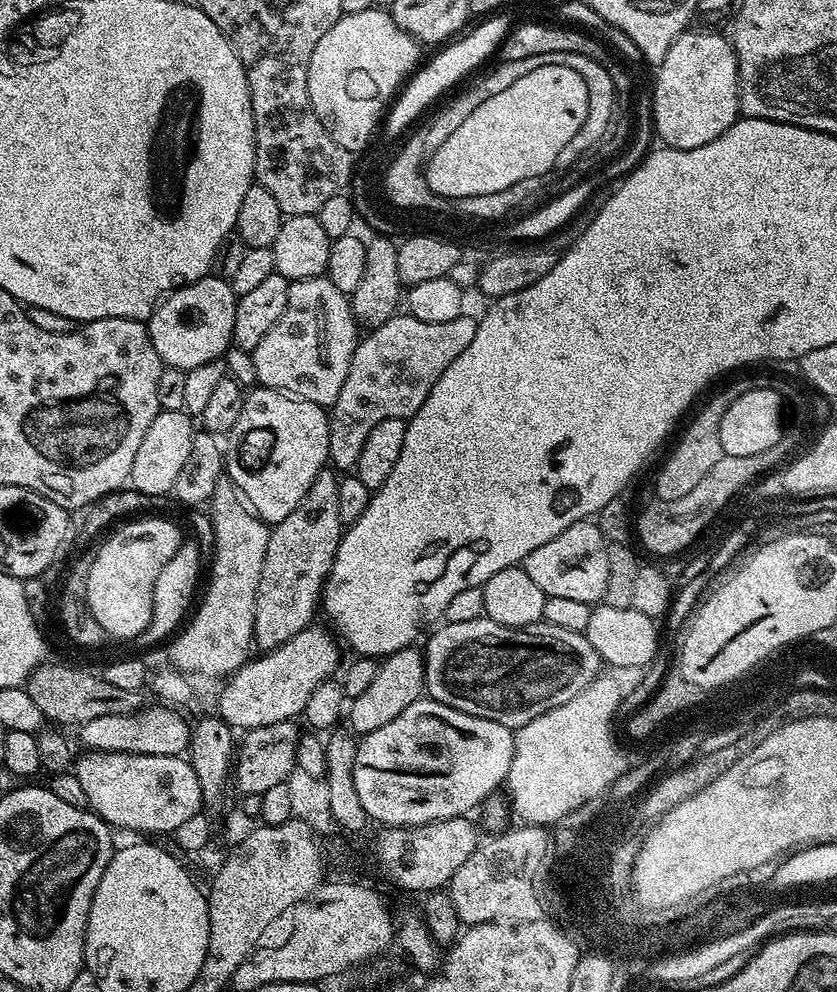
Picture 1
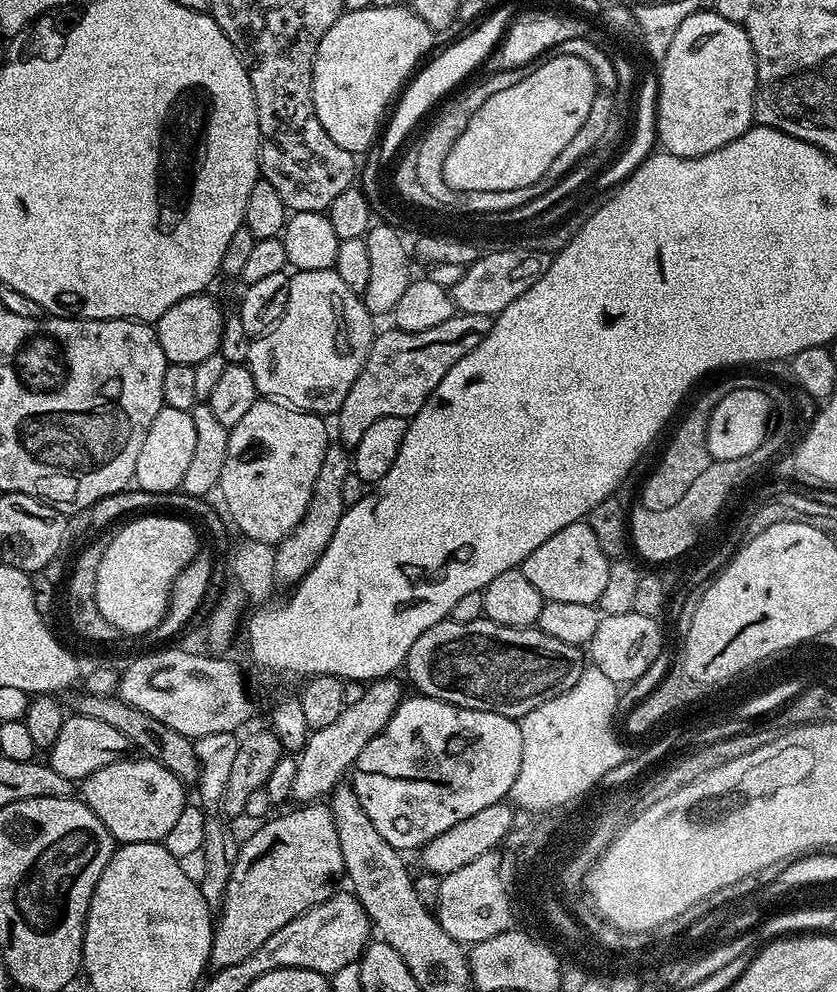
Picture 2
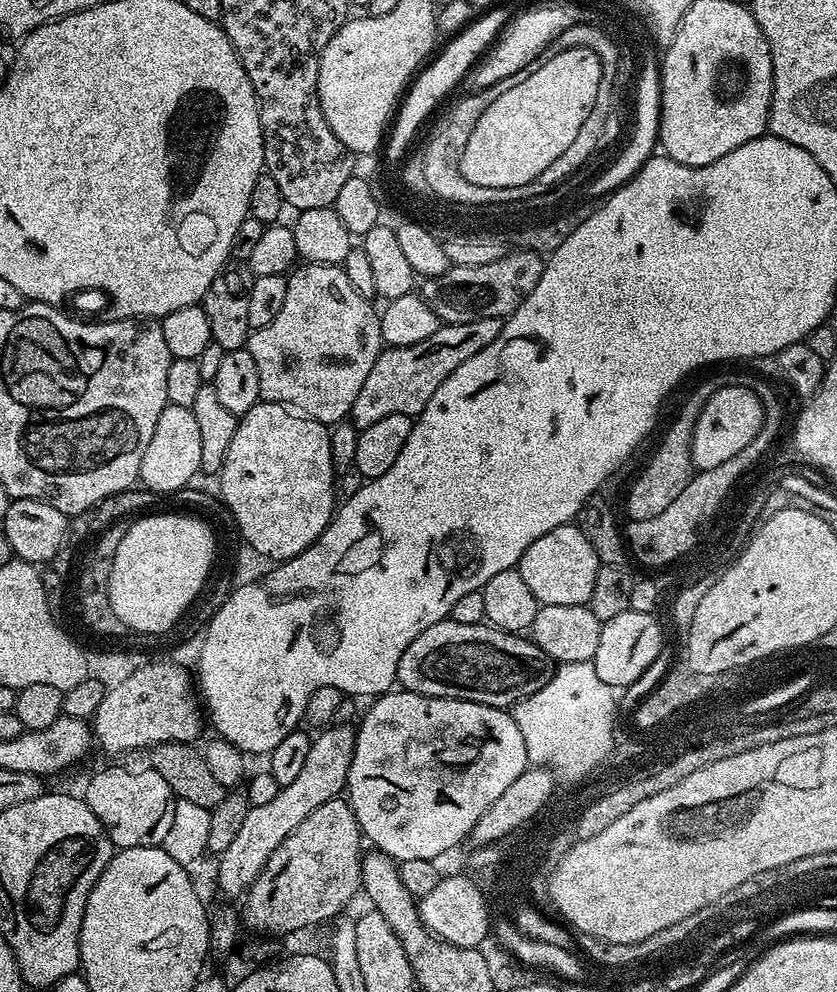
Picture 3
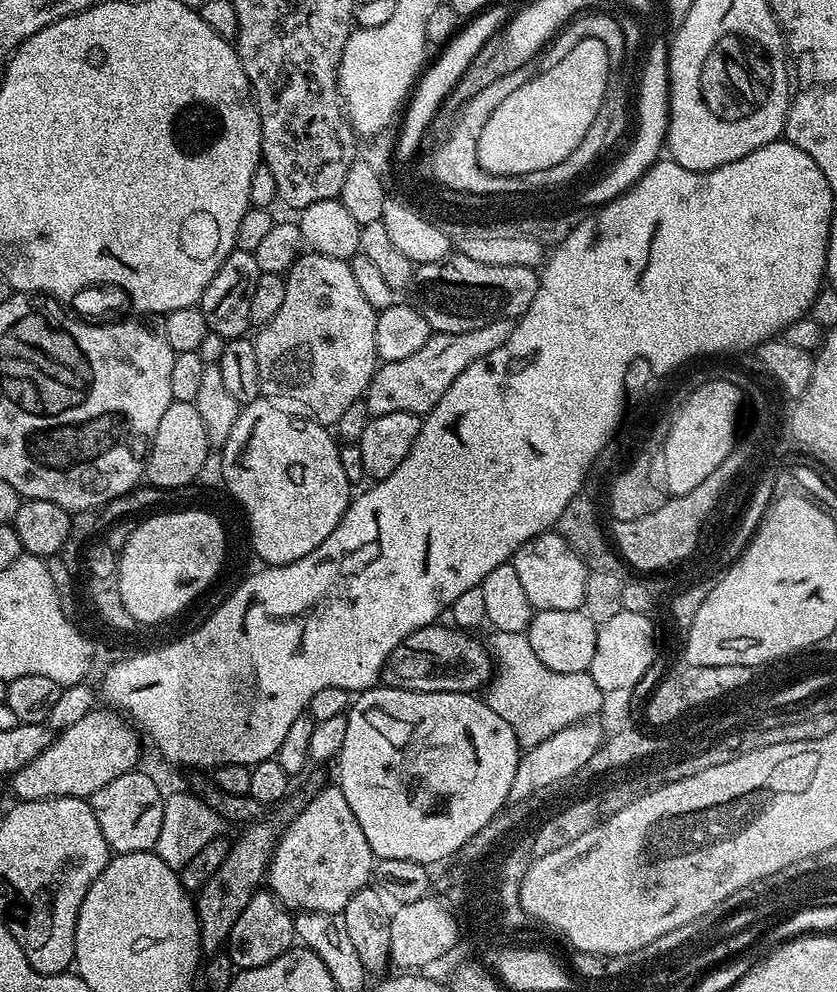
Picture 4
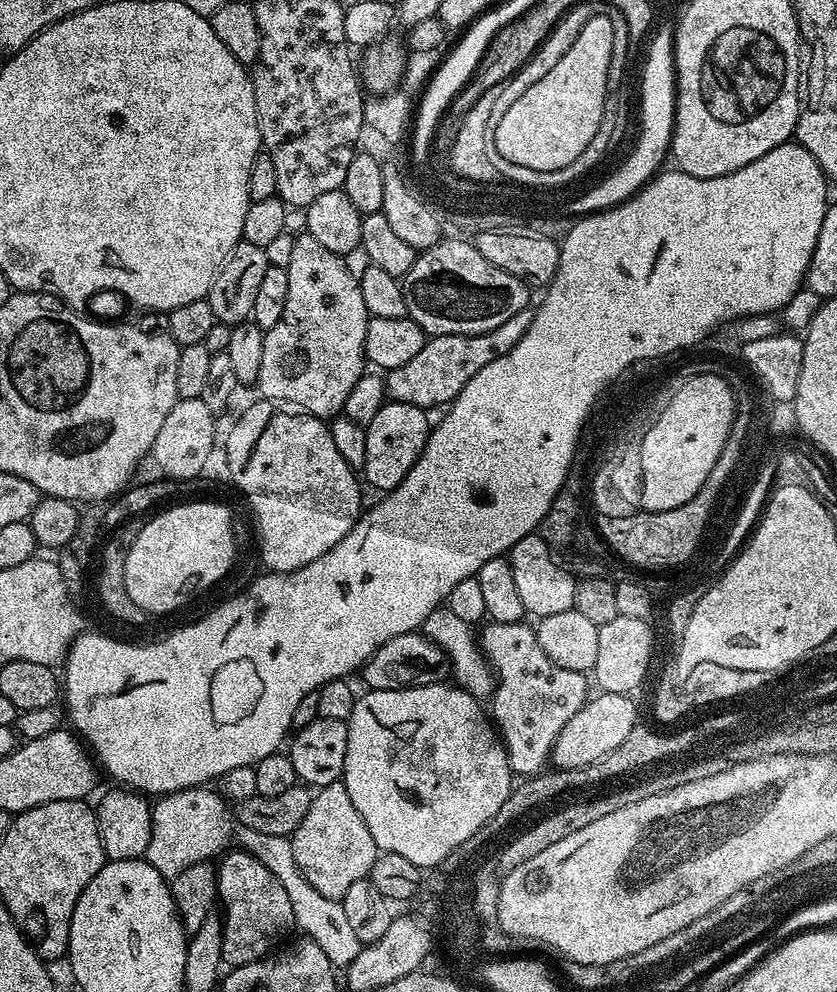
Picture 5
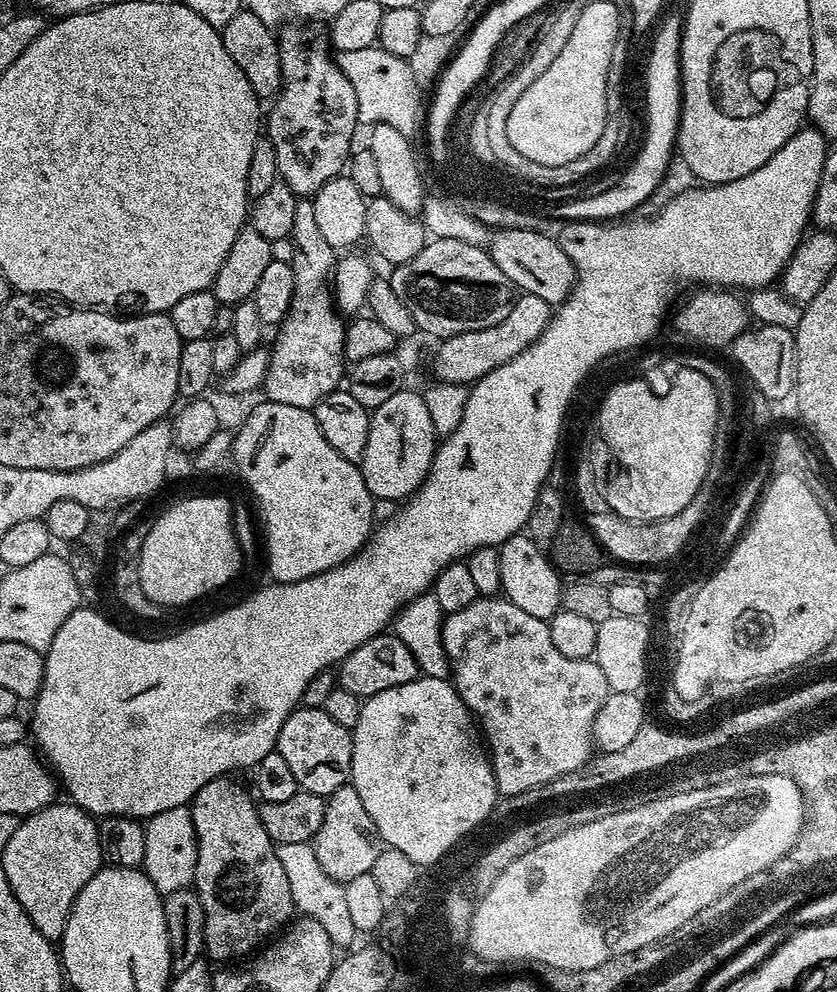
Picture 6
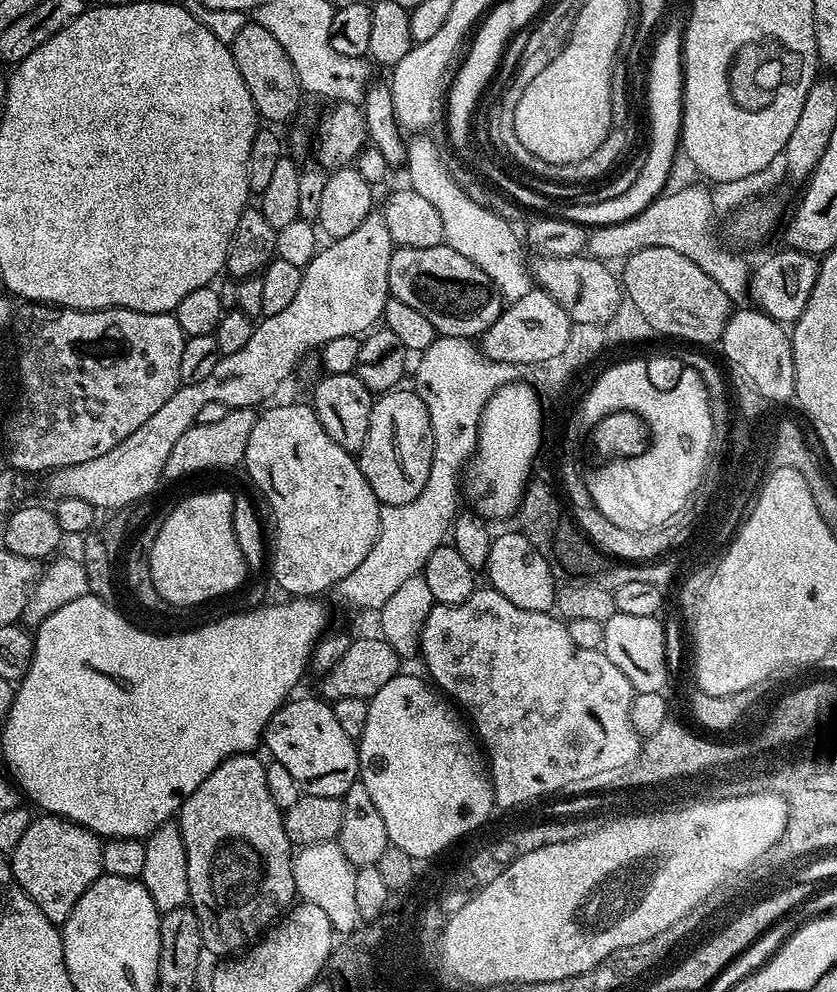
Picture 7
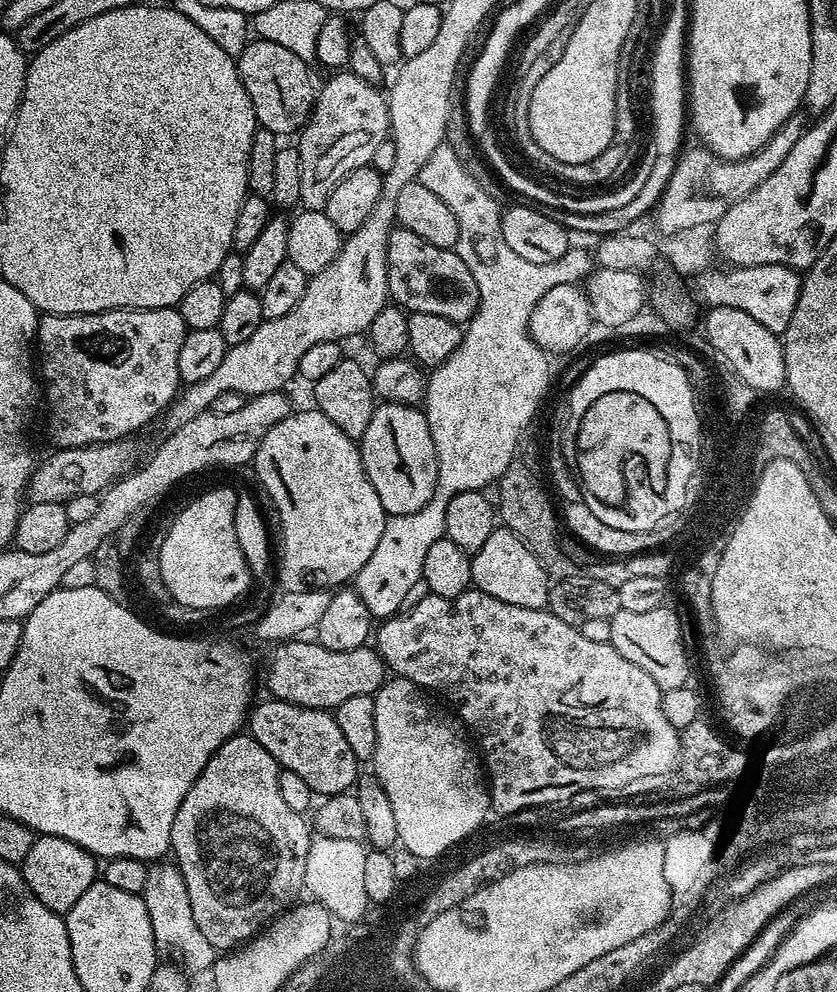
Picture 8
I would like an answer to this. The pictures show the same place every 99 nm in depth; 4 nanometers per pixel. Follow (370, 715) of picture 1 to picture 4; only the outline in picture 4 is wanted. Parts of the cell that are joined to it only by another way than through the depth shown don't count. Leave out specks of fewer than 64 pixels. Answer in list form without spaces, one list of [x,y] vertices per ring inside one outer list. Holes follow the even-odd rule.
[[[253,822],[247,825],[241,831],[244,833],[236,841],[231,841],[226,862],[222,862],[222,866],[214,870],[203,888],[195,893],[196,917],[200,920],[200,947],[205,953],[219,953],[227,945],[230,930],[234,930],[234,922],[238,922],[238,914],[246,910],[246,902],[250,902],[265,879],[278,832],[264,823]]]

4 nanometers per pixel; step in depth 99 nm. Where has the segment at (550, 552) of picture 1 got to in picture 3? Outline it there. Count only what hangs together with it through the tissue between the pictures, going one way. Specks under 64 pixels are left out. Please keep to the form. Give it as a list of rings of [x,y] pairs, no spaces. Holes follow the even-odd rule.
[[[573,522],[550,530],[550,534],[542,534],[538,542],[530,542],[526,554],[522,554],[518,571],[540,605],[574,606],[587,605],[600,565],[594,546],[590,546],[586,534]]]

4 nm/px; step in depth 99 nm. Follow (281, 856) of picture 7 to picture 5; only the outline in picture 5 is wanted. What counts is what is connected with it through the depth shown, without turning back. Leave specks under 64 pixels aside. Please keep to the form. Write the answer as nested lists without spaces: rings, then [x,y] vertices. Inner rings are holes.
[[[243,850],[232,851],[225,851],[219,857],[216,895],[219,907],[224,907],[222,958],[225,965],[237,968],[255,960],[263,960],[281,943],[279,940],[288,931],[293,931],[296,919],[294,910],[290,910],[290,894],[286,894],[282,882],[278,882],[278,878],[274,878],[274,874],[270,874],[270,870],[266,870],[258,858]]]

